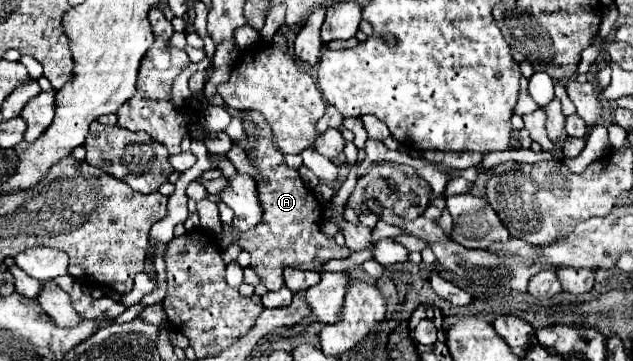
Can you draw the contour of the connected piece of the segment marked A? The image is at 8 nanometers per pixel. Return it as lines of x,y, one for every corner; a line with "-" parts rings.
245,111
243,119
249,119
257,125
257,139
249,141
251,145
249,159
259,169
257,189
265,213
263,213
263,221
255,229
245,233
231,231
229,225
223,225
223,233
219,235
219,245
225,249
229,243
239,243
241,249
251,253
251,267
265,283
265,287
269,291
277,291
285,285
283,281
285,267
323,273
323,265
329,259
349,257
349,251
345,247
339,247
335,239
327,239
323,235
321,231
323,207
315,199
315,195
311,195
311,191
303,185
299,171
285,165
283,161
285,155
277,149
273,141
273,131
269,129
269,123
263,119
263,115
257,111

